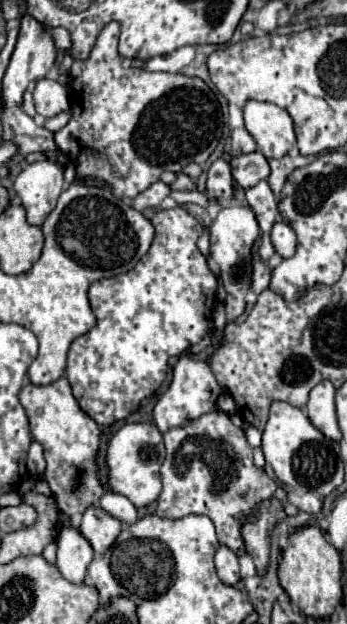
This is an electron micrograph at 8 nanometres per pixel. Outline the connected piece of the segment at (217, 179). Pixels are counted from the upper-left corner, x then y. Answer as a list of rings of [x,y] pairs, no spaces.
[[[218,158],[208,170],[208,192],[210,198],[232,198],[230,164],[222,158]]]

